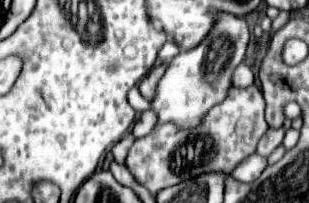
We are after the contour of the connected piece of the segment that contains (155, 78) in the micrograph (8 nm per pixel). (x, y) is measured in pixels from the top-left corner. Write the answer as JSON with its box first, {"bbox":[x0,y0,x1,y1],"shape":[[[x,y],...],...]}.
{"bbox":[140,63,166,97],"shape":[[[166,63],[154,67],[154,69],[140,81],[140,93],[142,93],[144,97],[152,97],[152,91],[156,89],[156,85],[158,85],[158,81],[162,79],[164,71],[166,71]]]}

